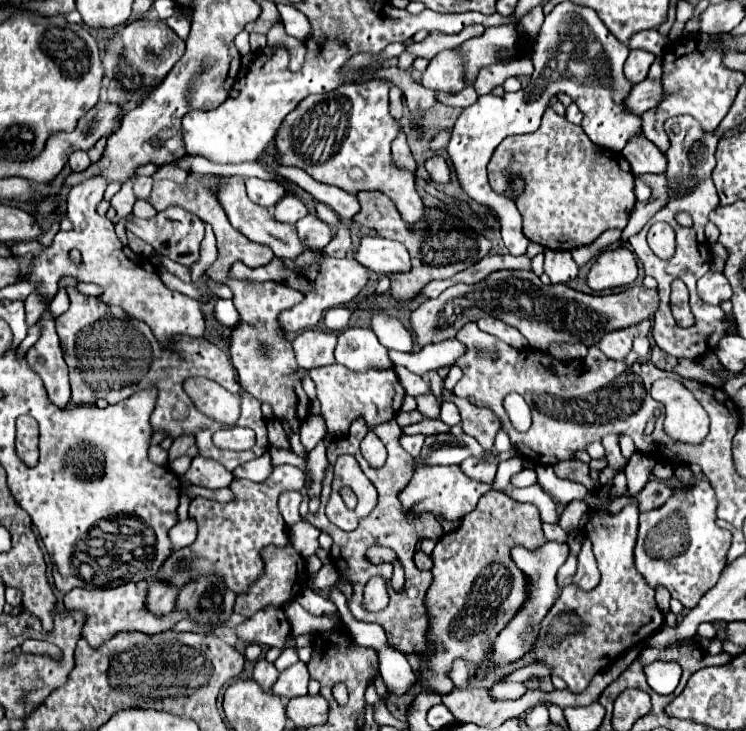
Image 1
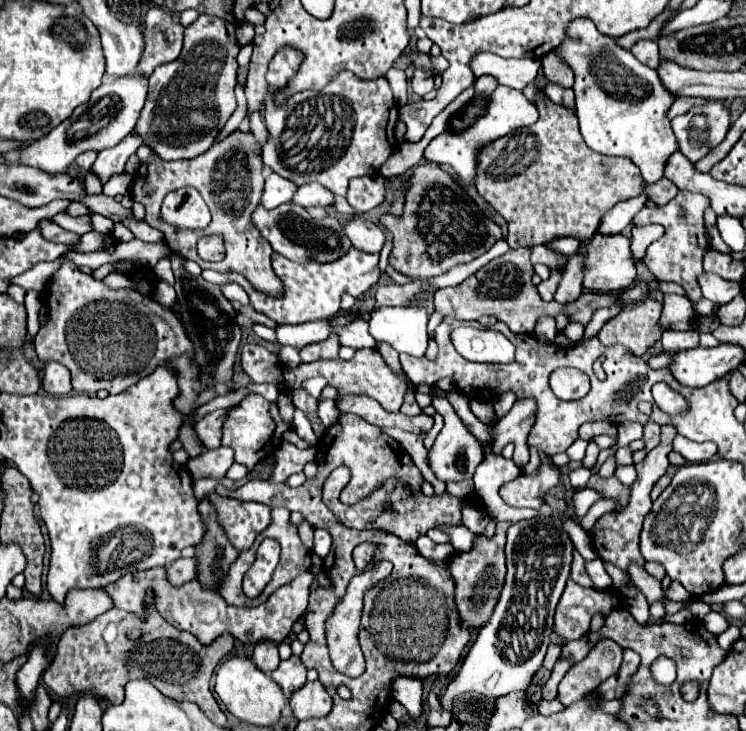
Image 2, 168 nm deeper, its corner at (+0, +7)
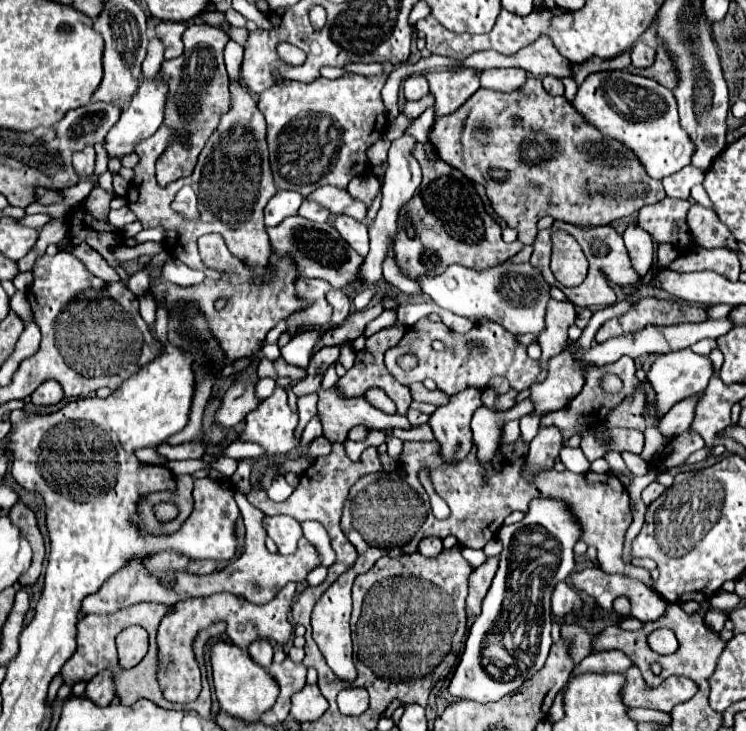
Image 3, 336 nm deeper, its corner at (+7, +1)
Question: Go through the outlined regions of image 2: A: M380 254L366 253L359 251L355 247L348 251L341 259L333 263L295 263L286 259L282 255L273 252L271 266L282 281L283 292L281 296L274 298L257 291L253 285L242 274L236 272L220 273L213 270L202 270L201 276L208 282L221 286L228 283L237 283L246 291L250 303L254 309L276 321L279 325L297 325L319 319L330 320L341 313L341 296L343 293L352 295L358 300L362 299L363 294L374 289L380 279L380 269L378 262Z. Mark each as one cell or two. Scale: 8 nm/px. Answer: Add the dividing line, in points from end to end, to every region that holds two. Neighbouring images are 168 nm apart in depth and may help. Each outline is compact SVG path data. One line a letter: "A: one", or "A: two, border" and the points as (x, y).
A: one

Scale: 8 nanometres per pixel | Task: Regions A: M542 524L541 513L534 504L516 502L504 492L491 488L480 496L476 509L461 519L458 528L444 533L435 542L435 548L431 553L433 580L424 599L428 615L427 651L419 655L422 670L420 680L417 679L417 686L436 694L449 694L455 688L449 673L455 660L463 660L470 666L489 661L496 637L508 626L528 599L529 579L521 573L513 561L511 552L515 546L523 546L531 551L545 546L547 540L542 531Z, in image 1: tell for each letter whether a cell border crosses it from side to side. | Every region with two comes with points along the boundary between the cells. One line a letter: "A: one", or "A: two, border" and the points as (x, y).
A: one

